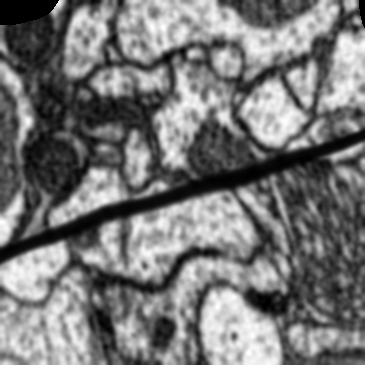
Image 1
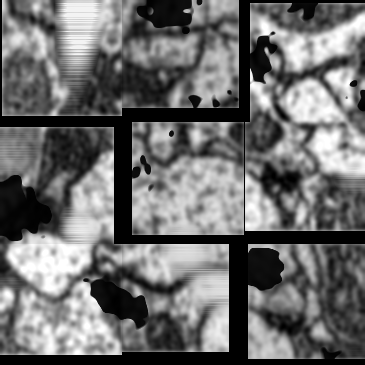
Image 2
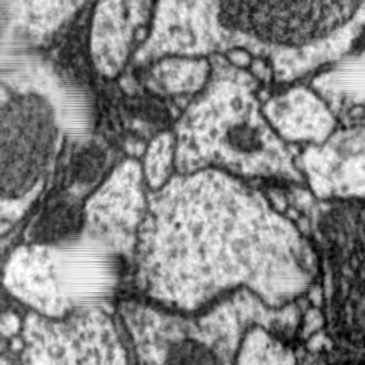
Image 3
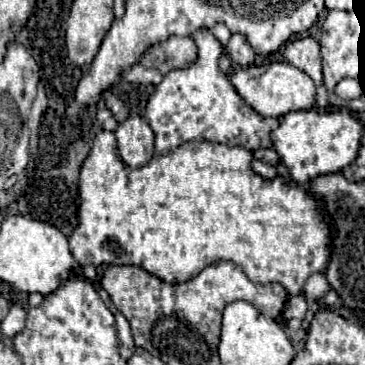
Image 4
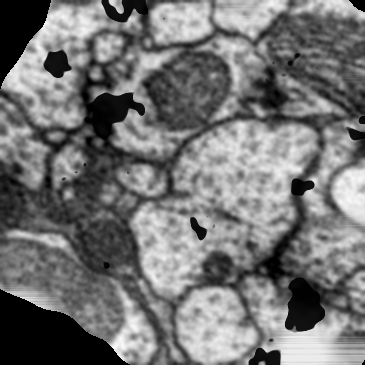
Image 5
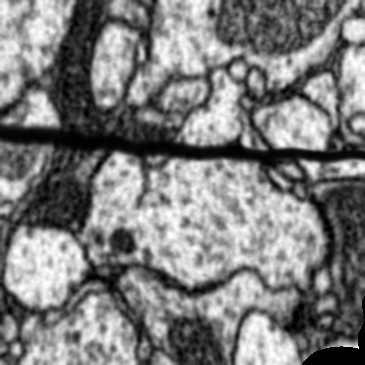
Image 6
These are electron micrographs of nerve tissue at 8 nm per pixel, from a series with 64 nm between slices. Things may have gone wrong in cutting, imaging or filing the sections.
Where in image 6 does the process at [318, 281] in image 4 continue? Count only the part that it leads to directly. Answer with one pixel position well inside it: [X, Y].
[322, 284]

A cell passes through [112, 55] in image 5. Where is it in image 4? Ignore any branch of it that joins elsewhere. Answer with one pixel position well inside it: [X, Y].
[239, 48]

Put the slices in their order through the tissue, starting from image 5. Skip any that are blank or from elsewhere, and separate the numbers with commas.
5, 1, 2, 3, 6, 4

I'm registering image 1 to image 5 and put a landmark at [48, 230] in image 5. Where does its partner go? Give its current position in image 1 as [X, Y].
[31, 103]

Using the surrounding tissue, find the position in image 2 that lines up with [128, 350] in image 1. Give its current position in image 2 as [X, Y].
[129, 341]

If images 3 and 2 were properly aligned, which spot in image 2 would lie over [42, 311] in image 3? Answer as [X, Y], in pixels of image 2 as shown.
[39, 285]

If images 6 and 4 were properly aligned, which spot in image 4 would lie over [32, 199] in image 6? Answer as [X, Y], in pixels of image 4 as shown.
[15, 198]

